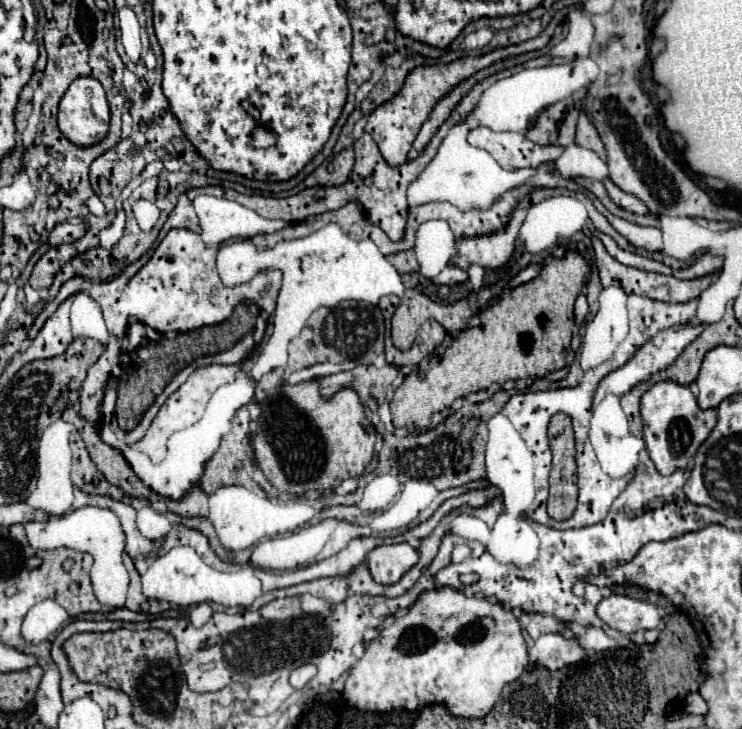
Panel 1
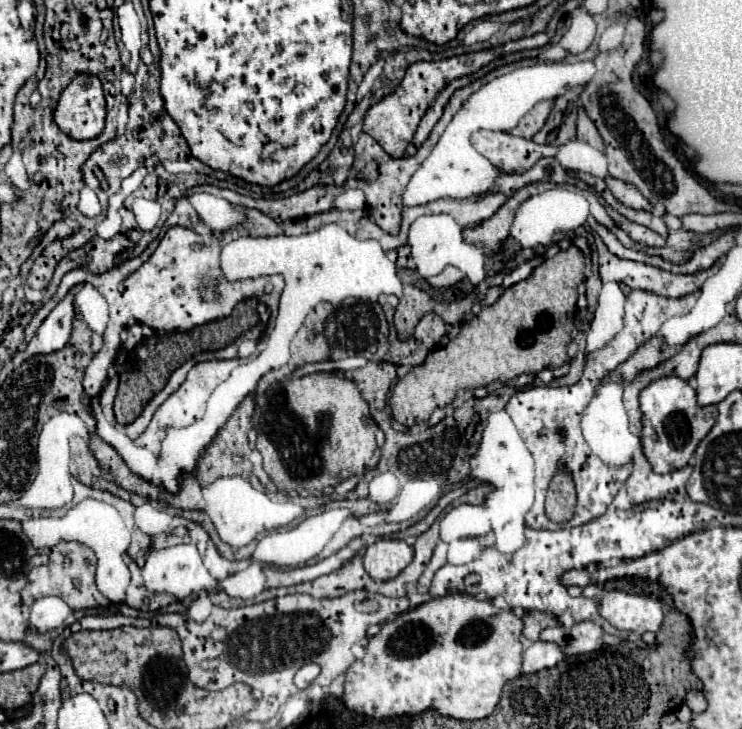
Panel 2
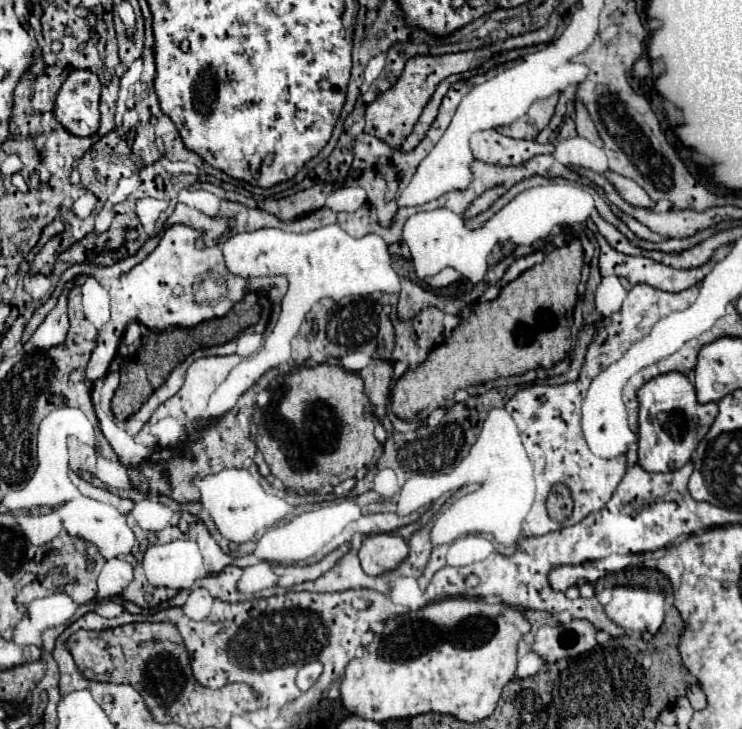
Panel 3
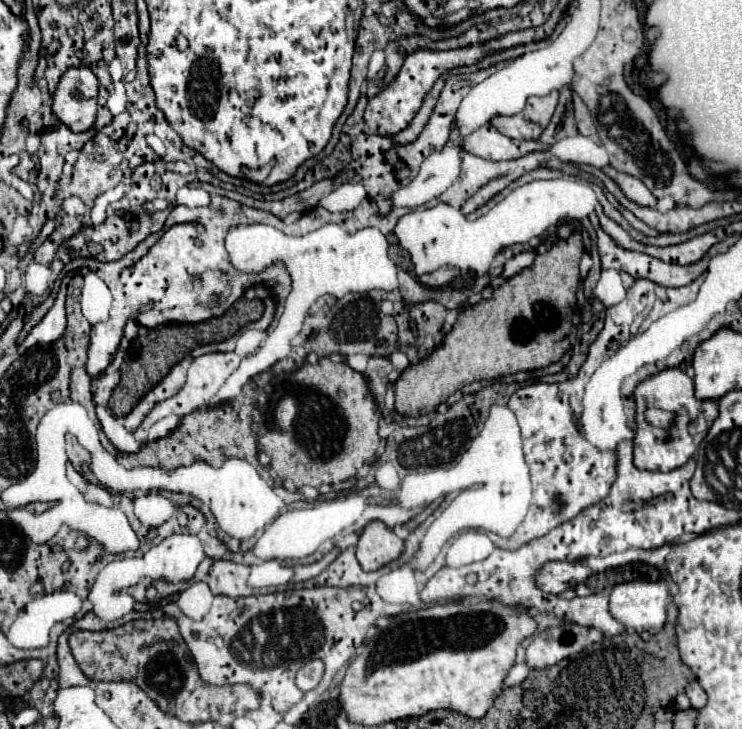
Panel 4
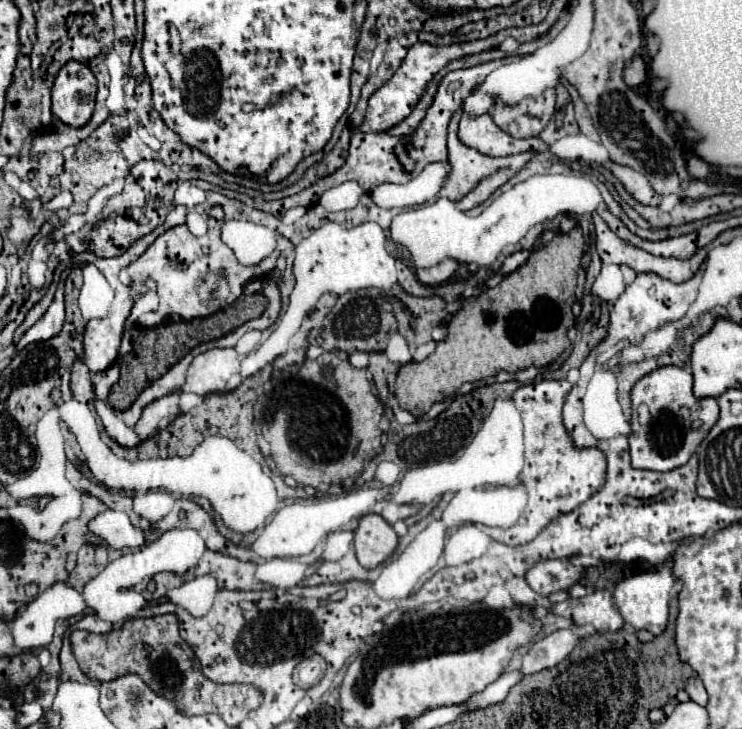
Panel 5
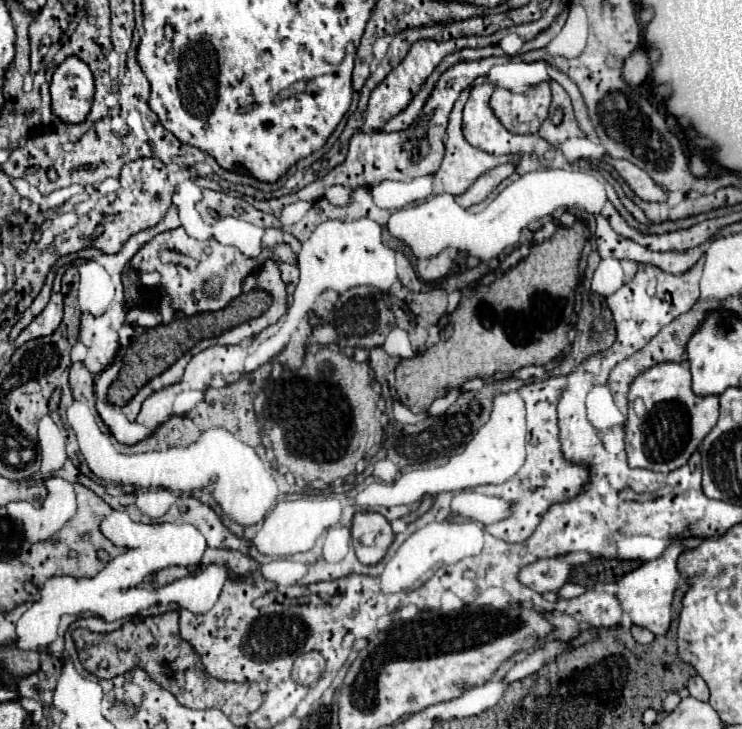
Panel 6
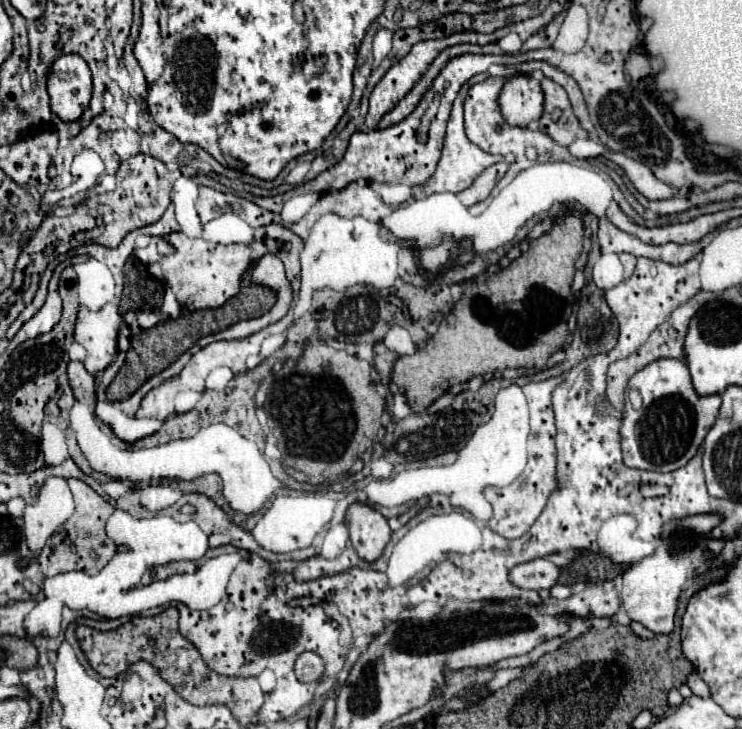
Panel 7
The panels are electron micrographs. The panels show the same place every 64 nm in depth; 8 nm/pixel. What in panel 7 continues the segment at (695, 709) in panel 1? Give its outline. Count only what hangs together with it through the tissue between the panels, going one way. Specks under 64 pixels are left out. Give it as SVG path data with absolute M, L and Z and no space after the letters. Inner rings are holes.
M692 672L690 676L688 676L688 682L686 682L688 686L690 686L690 690L696 694L696 696L700 696L700 698L710 698L710 688L708 688L708 684L696 674L696 672Z

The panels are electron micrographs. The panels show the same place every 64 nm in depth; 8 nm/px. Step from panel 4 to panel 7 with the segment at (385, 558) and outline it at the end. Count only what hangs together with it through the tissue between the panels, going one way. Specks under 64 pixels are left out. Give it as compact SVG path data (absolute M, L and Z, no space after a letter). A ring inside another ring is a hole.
M352 504L346 514L346 524L356 554L364 562L376 562L390 542L392 530L388 520L370 506Z

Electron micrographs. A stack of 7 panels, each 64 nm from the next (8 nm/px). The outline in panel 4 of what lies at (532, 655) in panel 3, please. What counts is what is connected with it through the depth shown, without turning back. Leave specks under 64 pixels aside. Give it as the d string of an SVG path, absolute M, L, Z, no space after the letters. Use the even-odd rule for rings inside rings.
M526 662L516 664L516 666L510 670L510 674L508 674L508 678L506 678L504 686L514 686L514 684L524 682L524 680L526 680L526 676L528 676L530 672L532 672L532 668L528 668L528 664L526 664Z

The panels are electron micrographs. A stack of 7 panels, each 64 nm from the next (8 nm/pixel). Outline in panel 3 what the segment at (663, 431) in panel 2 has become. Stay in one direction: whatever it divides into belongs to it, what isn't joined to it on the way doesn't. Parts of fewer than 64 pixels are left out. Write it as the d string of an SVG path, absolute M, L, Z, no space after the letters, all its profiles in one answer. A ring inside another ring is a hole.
M668 372L652 378L638 390L638 402L640 402L640 432L638 432L638 458L640 466L648 472L670 472L682 468L692 452L696 450L698 442L706 436L710 430L718 406L714 402L700 404L694 394L694 386L688 382L688 378L680 372ZM658 414L670 416L670 430L666 430L658 422Z

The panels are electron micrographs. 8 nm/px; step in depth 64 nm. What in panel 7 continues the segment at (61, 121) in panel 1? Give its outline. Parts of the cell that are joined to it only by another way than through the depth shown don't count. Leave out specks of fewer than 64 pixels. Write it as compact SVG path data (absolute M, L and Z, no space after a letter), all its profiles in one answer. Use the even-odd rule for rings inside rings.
M60 56L48 74L52 112L64 122L74 122L88 108L92 98L92 74L82 56Z

